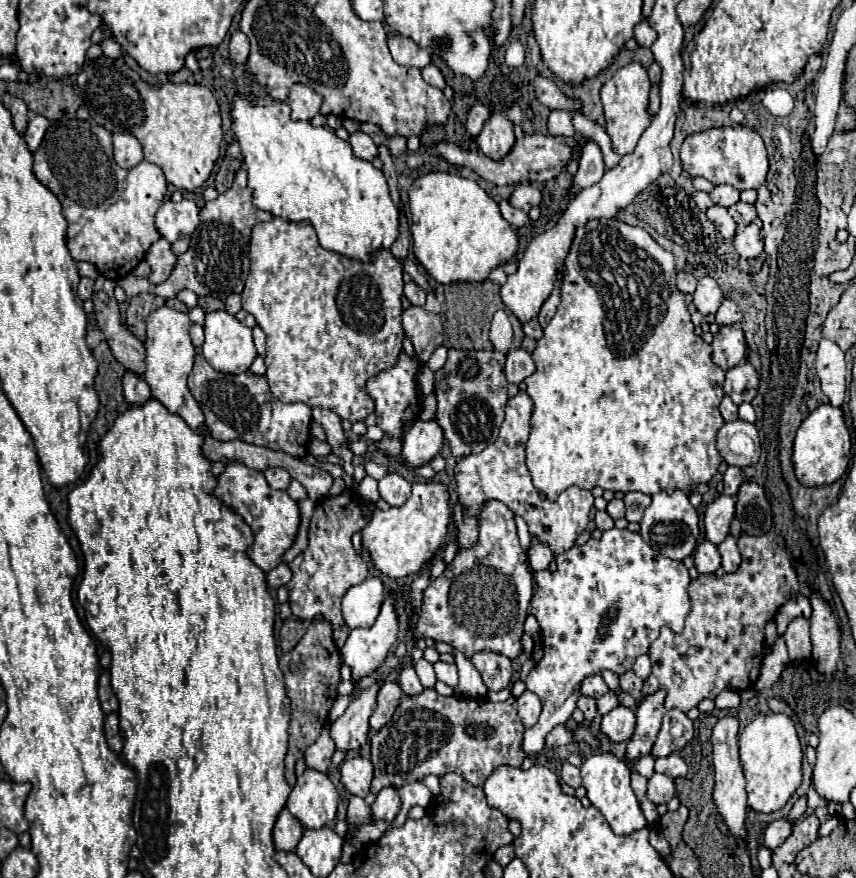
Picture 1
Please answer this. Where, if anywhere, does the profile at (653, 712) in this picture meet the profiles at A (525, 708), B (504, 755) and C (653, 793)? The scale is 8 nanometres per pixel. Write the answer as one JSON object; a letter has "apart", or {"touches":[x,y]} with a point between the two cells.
{"A":"apart","B":"apart","C":"apart"}

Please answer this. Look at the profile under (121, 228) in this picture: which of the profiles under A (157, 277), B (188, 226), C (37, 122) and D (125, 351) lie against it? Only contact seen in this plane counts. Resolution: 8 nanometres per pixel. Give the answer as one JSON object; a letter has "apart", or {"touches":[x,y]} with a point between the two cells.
{"A":{"touches":[149,247]},"B":{"touches":[154,220]},"C":{"touches":[42,138]},"D":{"touches":[107,277]}}

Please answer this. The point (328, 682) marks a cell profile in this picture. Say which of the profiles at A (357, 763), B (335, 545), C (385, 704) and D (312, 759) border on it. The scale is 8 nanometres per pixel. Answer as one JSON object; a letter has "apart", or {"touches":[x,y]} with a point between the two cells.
{"A":"apart","B":{"touches":[322,619]},"C":"apart","D":{"touches":[315,740]}}

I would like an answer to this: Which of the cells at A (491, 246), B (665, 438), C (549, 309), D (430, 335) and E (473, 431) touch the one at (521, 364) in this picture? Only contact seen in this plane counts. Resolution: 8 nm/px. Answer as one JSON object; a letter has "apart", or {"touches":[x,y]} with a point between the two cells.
{"A":"apart","B":{"touches":[535,367]},"C":"apart","D":"apart","E":{"touches":[503,369]}}

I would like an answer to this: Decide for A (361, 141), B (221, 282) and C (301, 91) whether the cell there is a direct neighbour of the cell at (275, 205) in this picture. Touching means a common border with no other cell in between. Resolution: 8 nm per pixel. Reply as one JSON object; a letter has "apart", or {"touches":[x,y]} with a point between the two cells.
{"A":{"touches":[355,153]},"B":{"touches":[251,194]},"C":{"touches":[290,113]}}

